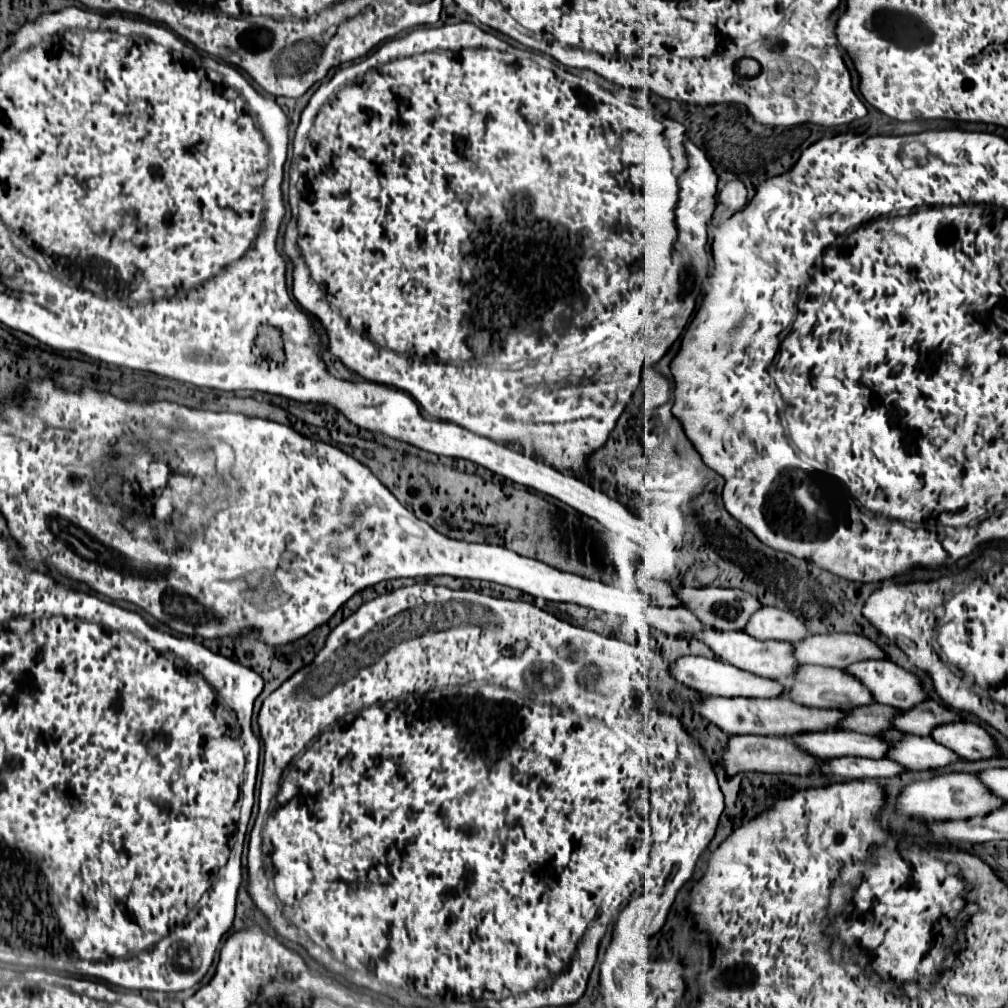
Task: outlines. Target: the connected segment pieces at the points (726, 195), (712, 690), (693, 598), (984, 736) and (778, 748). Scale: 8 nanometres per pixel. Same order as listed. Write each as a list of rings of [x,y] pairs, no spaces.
[[[734,180],[734,182],[728,182],[724,186],[722,192],[718,192],[718,204],[722,204],[724,208],[732,210],[732,212],[738,212],[744,208],[746,204],[746,186],[740,182],[740,180]]]
[[[682,656],[678,658],[670,668],[672,678],[682,682],[684,686],[700,692],[702,696],[748,696],[748,698],[774,698],[782,694],[782,684],[776,680],[768,680],[744,670],[738,670],[736,666],[712,660],[712,658],[700,658],[700,656]]]
[[[676,588],[680,602],[710,628],[716,630],[744,630],[750,614],[762,604],[750,594],[734,588]]]
[[[970,722],[940,724],[930,732],[930,736],[964,760],[982,760],[996,754],[994,740],[978,724]]]
[[[730,736],[722,752],[722,766],[726,774],[764,772],[764,774],[812,774],[816,758],[798,750],[788,738],[776,736]]]

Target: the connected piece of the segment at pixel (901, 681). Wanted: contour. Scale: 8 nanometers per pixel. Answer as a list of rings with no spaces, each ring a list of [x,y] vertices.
[[[860,660],[844,670],[858,678],[878,704],[908,710],[924,700],[920,680],[890,660]]]

